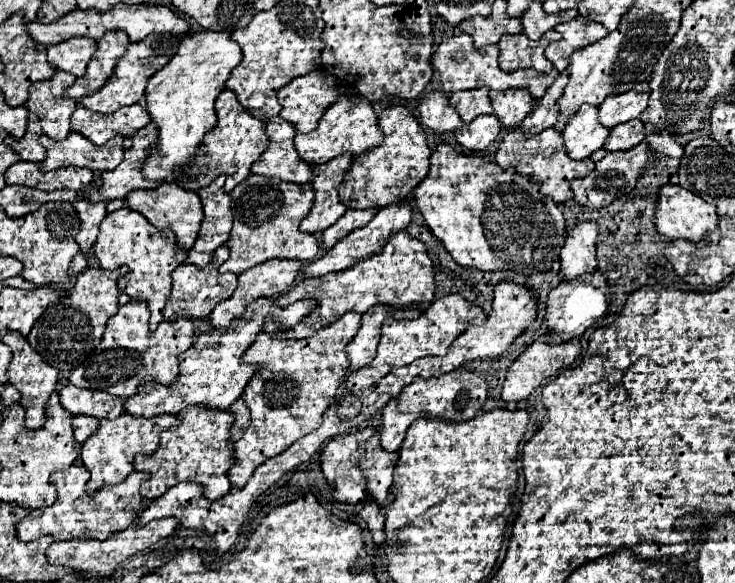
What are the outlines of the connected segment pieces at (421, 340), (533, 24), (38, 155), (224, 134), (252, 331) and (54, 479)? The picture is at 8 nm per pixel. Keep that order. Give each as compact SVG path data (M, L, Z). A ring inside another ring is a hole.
M446 295L436 299L418 319L412 319L412 321L390 319L382 325L382 339L380 339L378 355L374 357L374 361L358 371L348 373L348 377L344 379L344 387L348 391L368 389L394 367L410 365L412 361L420 357L428 357L428 355L446 355L452 341L458 335L462 335L468 329L468 325L482 325L484 319L486 319L484 311L478 305L468 303L462 295Z
M534 3L530 5L524 15L522 15L522 25L524 25L524 33L530 37L530 39L540 39L546 31L554 29L558 23L566 23L570 21L572 17L576 17L578 11L576 9L570 9L570 11L562 11L558 15L546 15L544 9L542 9L542 3Z
M28 115L28 127L26 127L26 135L22 139L14 139L10 137L10 147L12 151L16 151L24 161L36 161L36 163L42 163L46 153L44 153L44 147L38 143L38 137L42 135L42 129L40 129L40 121L36 115Z
M224 89L218 95L214 109L216 109L218 123L208 135L204 135L204 139L198 145L196 157L186 165L184 171L188 177L178 177L178 185L182 189L198 191L198 189L210 185L212 179L216 179L218 175L226 175L224 191L230 193L238 183L242 183L250 175L252 163L264 153L264 149L268 145L268 139L264 137L264 123L260 119L248 115L248 111L238 103L236 95L230 89ZM194 161L200 169L208 169L208 171L194 171Z
M266 297L252 301L252 303L246 307L246 313L244 313L242 317L236 317L236 319L230 323L228 329L208 329L208 331L204 331L204 333L200 333L200 335L196 337L196 341L192 343L192 347L186 349L186 351L178 357L178 359L180 359L180 371L178 371L178 377L176 377L176 381L174 381L172 385L166 385L166 387L164 387L164 385L160 385L160 383L156 383L156 381L142 383L142 385L138 387L138 393L134 393L132 397L124 399L124 411L126 411L128 415L132 415L132 417L146 417L146 419L150 419L150 417L164 415L164 413L176 415L180 409L194 407L194 405L206 407L206 409L218 409L218 411L220 411L220 409L228 409L228 407L242 395L246 383L248 383L250 377L252 377L252 373L256 373L256 369L252 369L252 365L242 365L242 363L240 363L240 357L242 357L242 353L252 345L252 341L256 339L256 335L262 331L264 321L266 321L268 317L272 317L274 321L280 323L282 329L288 329L288 327L296 325L306 313L310 313L310 309L312 309L314 305L316 305L316 301L308 299L308 301L298 301L298 303L294 303L294 305L288 305L288 309L280 309L280 307L274 305L272 299L266 299Z
M72 465L64 471L56 471L50 477L50 483L56 487L56 501L50 507L30 511L22 521L16 523L16 535L20 541L34 541L42 535L52 535L54 541L70 541L70 539L98 539L104 541L112 533L128 529L128 521L136 517L140 511L140 485L146 479L146 473L134 471L120 485L106 485L100 491L88 495L86 479L88 471L82 465Z

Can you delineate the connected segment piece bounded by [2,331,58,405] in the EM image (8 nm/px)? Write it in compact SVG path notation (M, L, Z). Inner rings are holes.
M10 331L2 341L12 349L8 381L22 395L18 405L46 405L50 393L56 389L58 371L48 367L20 333Z

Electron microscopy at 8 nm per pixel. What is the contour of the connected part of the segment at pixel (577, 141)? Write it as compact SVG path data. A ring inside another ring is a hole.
M582 105L580 113L562 131L566 153L572 159L586 159L594 151L602 149L608 141L610 129L598 121L598 107Z

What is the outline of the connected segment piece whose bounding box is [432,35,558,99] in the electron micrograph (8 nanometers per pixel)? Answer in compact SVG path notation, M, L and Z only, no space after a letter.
M454 35L450 39L446 39L444 43L438 45L434 57L432 57L434 67L440 73L440 81L446 93L450 91L462 91L462 89L480 89L480 87L488 87L488 89L496 89L496 91L504 91L504 89L512 89L512 87L526 87L532 97L542 99L546 89L554 83L554 79L558 77L556 69L548 75L536 73L534 69L518 69L512 73L506 73L498 67L498 47L496 45L484 45L482 51L478 51L474 47L472 37L468 35Z

